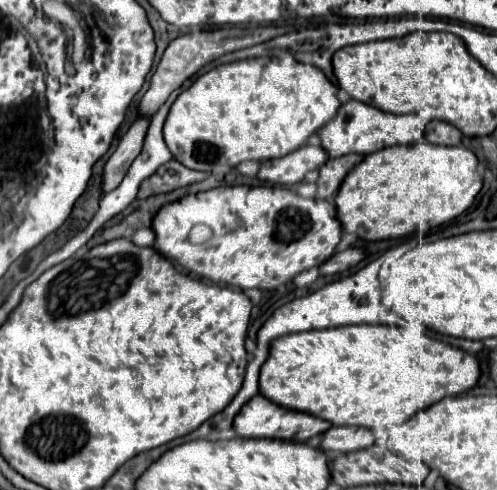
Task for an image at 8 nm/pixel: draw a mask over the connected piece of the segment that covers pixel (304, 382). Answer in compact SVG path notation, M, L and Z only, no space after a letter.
M364 324L310 330L276 338L272 342L268 360L260 368L260 394L282 408L328 420L332 426L362 426L376 430L402 424L438 400L470 390L478 376L478 360L472 354L438 342L420 330Z

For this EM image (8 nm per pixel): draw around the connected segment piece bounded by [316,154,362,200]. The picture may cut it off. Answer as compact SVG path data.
M348 154L348 156L340 156L340 158L328 158L326 164L320 168L320 176L316 180L318 192L316 198L324 198L330 200L336 190L340 188L344 176L362 160L362 156L356 154Z

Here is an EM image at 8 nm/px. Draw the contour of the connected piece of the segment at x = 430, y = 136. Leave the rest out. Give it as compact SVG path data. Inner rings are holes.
M432 120L426 126L426 140L430 144L438 144L438 146L458 146L460 144L460 130L454 128L452 124L440 122L440 120Z

